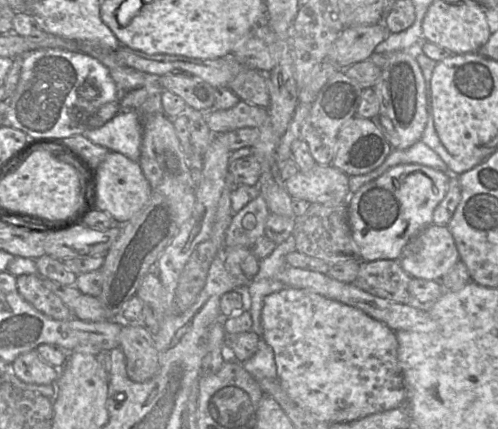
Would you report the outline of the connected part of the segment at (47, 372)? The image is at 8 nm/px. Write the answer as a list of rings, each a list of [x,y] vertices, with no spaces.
[[[35,350],[19,355],[10,367],[17,378],[28,384],[50,385],[59,377],[59,370],[45,362]]]

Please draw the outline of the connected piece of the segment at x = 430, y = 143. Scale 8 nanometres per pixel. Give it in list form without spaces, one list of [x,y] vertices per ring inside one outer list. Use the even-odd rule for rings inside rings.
[[[427,114],[427,123],[420,141],[405,150],[392,149],[385,161],[375,170],[349,177],[350,194],[364,184],[378,178],[389,168],[399,164],[421,164],[433,169],[459,176],[482,163],[480,159],[458,160],[441,143],[434,126],[433,114]]]

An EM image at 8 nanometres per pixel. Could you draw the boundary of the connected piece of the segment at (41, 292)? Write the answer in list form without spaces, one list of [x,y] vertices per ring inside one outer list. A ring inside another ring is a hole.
[[[20,275],[16,277],[16,286],[21,297],[32,307],[46,316],[59,321],[73,317],[72,310],[53,292],[47,289],[38,275]]]

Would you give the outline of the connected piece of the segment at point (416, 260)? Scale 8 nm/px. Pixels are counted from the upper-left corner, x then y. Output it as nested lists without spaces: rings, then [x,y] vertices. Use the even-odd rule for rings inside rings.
[[[434,223],[410,239],[397,258],[410,277],[425,280],[441,280],[459,260],[447,225]]]

